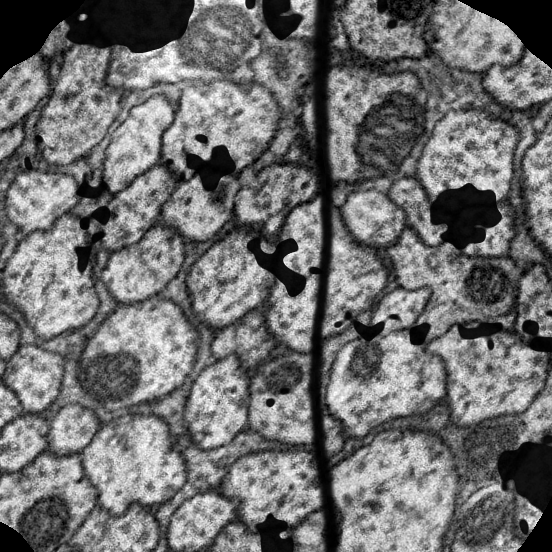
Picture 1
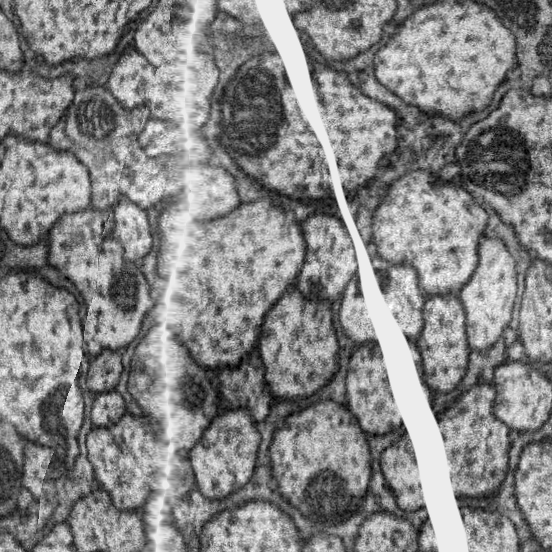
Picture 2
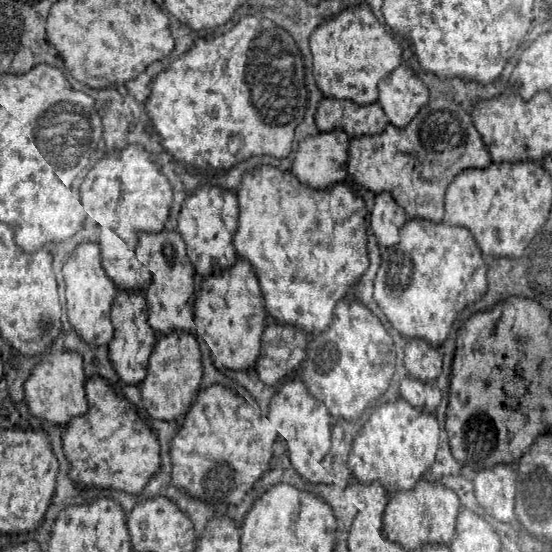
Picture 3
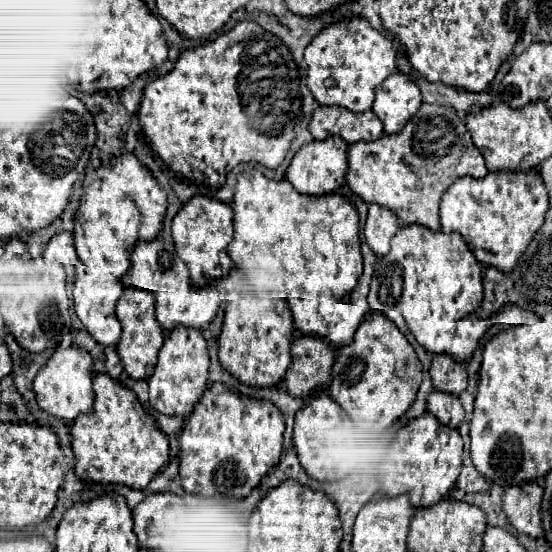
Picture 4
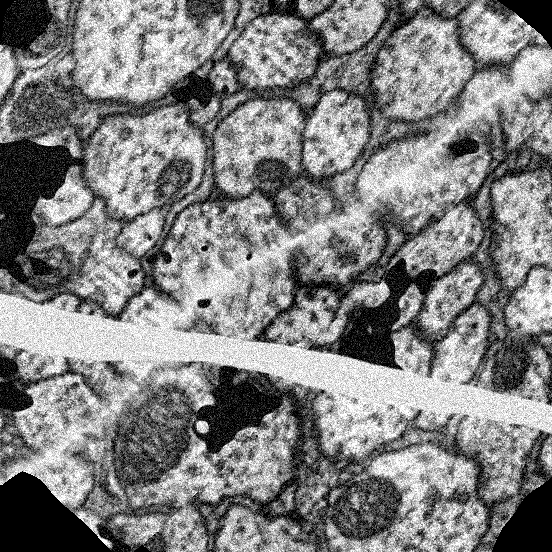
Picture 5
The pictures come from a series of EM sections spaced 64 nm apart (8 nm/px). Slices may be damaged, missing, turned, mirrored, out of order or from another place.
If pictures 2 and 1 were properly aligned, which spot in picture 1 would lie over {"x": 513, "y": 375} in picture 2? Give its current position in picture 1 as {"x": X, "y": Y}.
{"x": 63, "y": 192}

